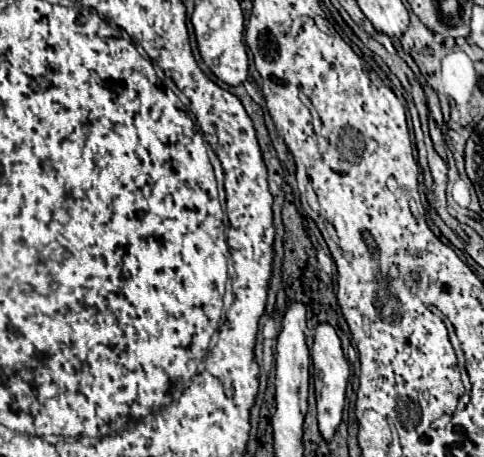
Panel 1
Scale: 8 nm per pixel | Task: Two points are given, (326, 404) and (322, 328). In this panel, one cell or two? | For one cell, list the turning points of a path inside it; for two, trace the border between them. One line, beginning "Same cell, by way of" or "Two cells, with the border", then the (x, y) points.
Same cell, by way of (335, 373), (332, 360)

